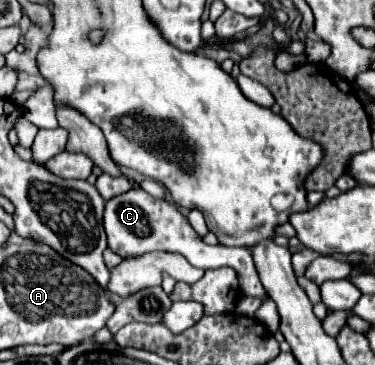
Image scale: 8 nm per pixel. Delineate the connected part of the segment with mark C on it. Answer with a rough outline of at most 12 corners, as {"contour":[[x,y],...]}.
{"contour":[[145,190],[105,204],[109,248],[123,258],[179,252],[201,270],[229,266],[255,318],[279,330],[247,246],[207,246],[187,218]]}

